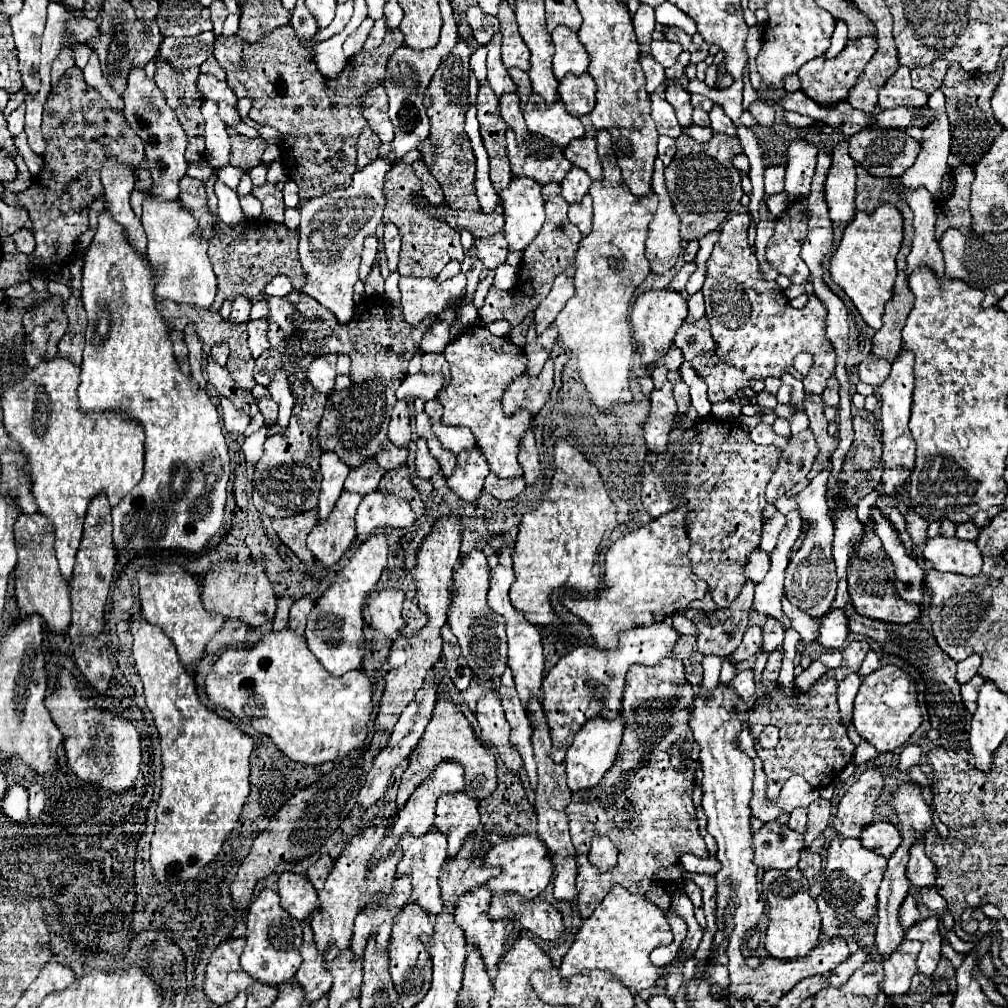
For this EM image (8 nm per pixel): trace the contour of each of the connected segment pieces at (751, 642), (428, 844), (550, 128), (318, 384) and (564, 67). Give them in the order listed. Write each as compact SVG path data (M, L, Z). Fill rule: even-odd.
M748 627L740 647L730 655L730 661L734 665L738 665L738 663L750 659L756 651L760 651L760 643L762 643L762 629L760 627Z
M430 829L422 837L414 837L414 835L406 833L400 845L404 849L404 857L398 863L396 875L410 875L412 877L412 897L414 897L414 901L418 901L422 905L422 909L428 911L430 915L440 913L444 905L442 905L442 899L440 899L438 875L440 875L440 867L444 865L444 859L446 859L446 835L436 831L436 829Z
M532 93L526 107L524 107L524 119L528 125L528 131L546 135L556 145L566 147L572 139L584 137L584 127L578 117L572 117L560 99L552 103L552 107L546 105L546 101Z
M336 355L316 357L308 367L308 379L320 393L332 393L336 381Z
M560 25L552 31L552 41L556 47L554 53L554 77L560 81L566 73L582 75L588 69L590 57L584 45L578 41L578 35L568 27Z

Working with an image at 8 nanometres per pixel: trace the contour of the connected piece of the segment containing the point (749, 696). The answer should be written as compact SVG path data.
M740 671L730 687L740 695L744 709L752 709L756 703L756 691L754 691L754 673L752 671Z

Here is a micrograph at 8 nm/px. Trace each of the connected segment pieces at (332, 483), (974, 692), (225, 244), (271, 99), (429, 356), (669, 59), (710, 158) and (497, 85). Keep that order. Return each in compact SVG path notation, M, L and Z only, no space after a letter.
M326 451L320 457L320 469L322 469L324 479L322 479L322 489L320 489L318 515L320 515L320 521L324 521L330 515L330 511L334 509L344 489L344 479L348 477L350 467L346 463L340 463L340 459L332 455L332 451Z
M976 675L970 683L962 685L962 701L968 707L970 713L976 711L976 699L978 699L978 687L984 683L984 679L980 675Z
M210 215L212 223L212 237L210 237L210 261L218 277L218 293L210 307L212 313L218 313L224 299L228 297L248 297L253 299L264 291L265 286L272 281L276 275L286 275L294 289L300 291L306 283L304 271L300 267L298 259L298 235L296 231L290 231L286 225L272 223L264 217L258 219L242 219L236 223L236 227L226 227L220 223L218 217Z
M290 25L276 27L276 31L268 33L260 43L246 43L238 35L232 37L216 37L214 55L220 65L228 73L228 87L236 93L236 97L252 97L254 105L248 113L260 125L270 125L280 133L280 149L282 163L290 181L294 181L300 189L300 201L324 195L334 189L344 189L350 185L350 179L356 171L356 141L366 125L366 119L360 109L360 99L376 85L384 83L386 61L398 47L404 45L404 35L398 29L388 29L384 41L372 51L360 51L348 59L344 71L336 79L324 79L316 69L316 63L310 59L308 51L296 37L296 31Z
M426 353L422 357L422 371L440 371L446 377L446 383L450 381L450 367L442 353Z
M666 39L652 41L652 57L654 57L664 69L666 69L666 67L672 67L682 51L684 51L684 49L682 49L682 45L678 45L678 43L672 43L672 41L666 41Z
M714 133L710 141L696 143L688 135L676 139L676 155L666 167L666 187L674 205L674 211L680 217L680 237L682 241L700 241L710 231L716 231L724 219L736 209L742 197L740 181L746 175L744 171L732 165L732 159L742 153L738 137L726 133Z
M496 33L490 39L490 43L486 45L486 51L488 51L488 61L486 61L486 67L488 67L488 83L490 83L492 91L498 97L502 93L516 91L516 83L512 81L512 77L508 75L506 67L502 65L502 59L500 59L500 39L502 39L502 35Z

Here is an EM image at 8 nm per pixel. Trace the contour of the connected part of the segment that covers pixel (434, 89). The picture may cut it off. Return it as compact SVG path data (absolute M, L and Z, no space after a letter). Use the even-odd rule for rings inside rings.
M458 41L452 53L448 53L442 59L438 71L434 73L424 93L424 107L430 117L430 135L428 141L420 143L418 151L422 153L420 159L426 163L428 171L440 183L446 197L444 203L450 209L480 211L474 187L476 159L470 139L464 131L464 117L468 111L468 75L470 75L470 47L464 41Z

